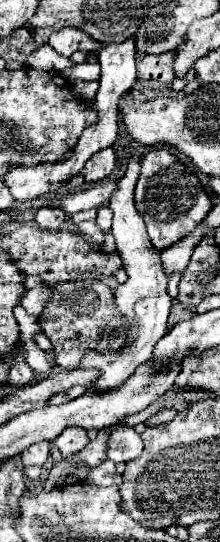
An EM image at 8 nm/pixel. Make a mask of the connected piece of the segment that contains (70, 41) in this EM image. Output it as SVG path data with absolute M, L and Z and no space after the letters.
M67 26L67 28L51 34L49 44L55 50L59 50L59 54L63 54L63 56L71 56L77 50L81 50L81 52L101 50L101 42L95 42L87 32L83 32L79 28L73 28L73 26Z

